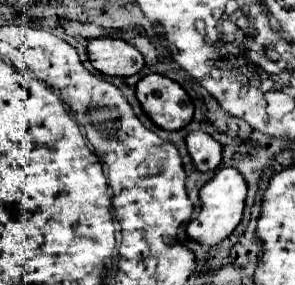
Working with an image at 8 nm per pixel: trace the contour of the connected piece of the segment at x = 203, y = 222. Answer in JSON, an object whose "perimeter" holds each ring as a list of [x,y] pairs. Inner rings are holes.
{"perimeter":[[[224,167],[220,169],[202,189],[200,189],[200,201],[202,201],[202,211],[196,219],[190,221],[186,233],[190,239],[202,243],[202,245],[216,245],[224,241],[242,221],[244,213],[244,203],[246,203],[246,191],[248,185],[244,177],[240,175],[238,169],[234,167]]]}

